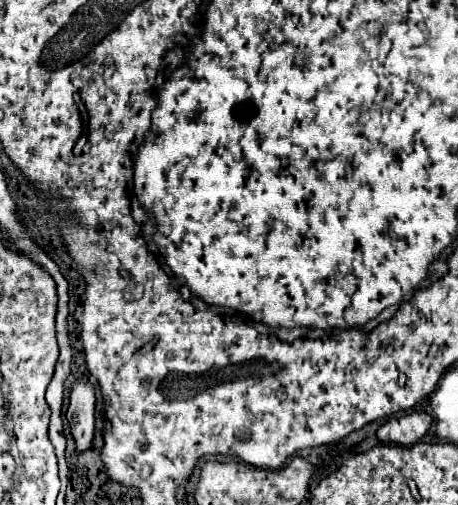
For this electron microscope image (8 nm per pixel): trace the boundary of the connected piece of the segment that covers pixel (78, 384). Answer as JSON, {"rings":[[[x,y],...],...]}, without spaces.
{"rings":[[[77,376],[71,384],[69,394],[69,408],[67,408],[67,420],[71,424],[71,432],[75,436],[77,452],[83,452],[91,446],[93,430],[95,430],[95,390],[93,384],[89,384],[85,378]]]}

